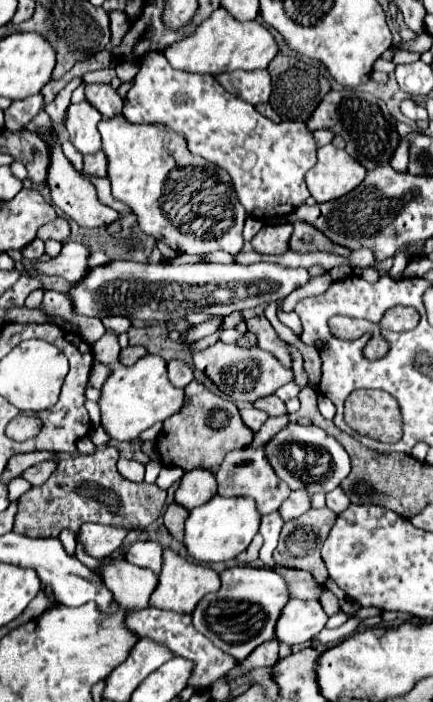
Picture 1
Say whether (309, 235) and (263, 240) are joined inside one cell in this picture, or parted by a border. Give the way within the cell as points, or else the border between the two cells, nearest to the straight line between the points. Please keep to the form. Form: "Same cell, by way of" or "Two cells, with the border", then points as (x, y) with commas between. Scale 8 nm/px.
Two cells, with the border (288, 249), (288, 239), (290, 239), (291, 234), (294, 230), (292, 223)

